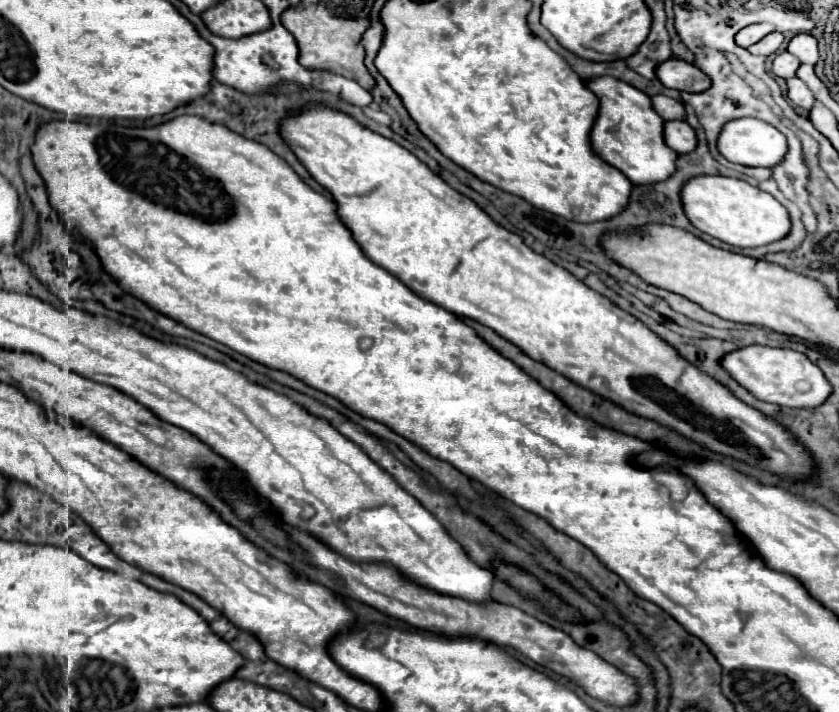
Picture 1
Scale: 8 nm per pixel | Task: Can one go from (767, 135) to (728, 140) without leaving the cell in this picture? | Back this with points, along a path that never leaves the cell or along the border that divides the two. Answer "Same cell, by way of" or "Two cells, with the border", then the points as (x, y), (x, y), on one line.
Same cell, by way of (747, 140)

